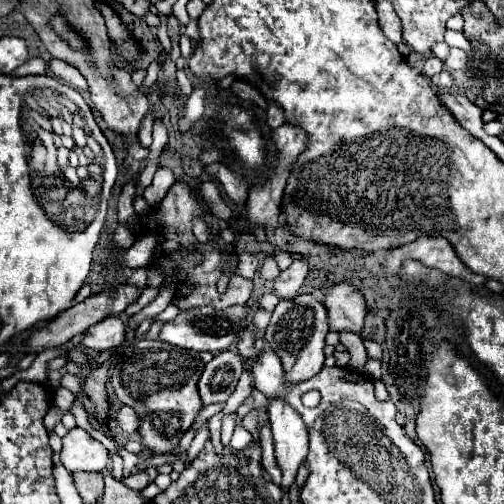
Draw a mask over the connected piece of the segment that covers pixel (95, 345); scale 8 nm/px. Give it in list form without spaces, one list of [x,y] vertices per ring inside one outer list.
[[[107,317],[95,325],[91,325],[85,333],[83,333],[83,345],[91,347],[91,349],[111,349],[117,347],[125,341],[125,325],[119,317]]]

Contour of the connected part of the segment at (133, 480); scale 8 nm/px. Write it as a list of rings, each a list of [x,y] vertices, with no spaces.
[[[141,471],[141,473],[133,473],[133,475],[129,475],[129,477],[123,477],[123,483],[125,483],[127,487],[135,489],[135,491],[141,491],[141,489],[149,483],[149,479],[147,479],[147,473]]]

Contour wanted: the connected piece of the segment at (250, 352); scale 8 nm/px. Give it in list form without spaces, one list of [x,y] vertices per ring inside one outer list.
[[[247,331],[241,337],[243,339],[239,339],[239,343],[237,343],[239,355],[245,357],[245,359],[255,359],[257,357],[257,349],[253,347],[253,341],[251,341],[251,337],[255,337],[255,331]]]

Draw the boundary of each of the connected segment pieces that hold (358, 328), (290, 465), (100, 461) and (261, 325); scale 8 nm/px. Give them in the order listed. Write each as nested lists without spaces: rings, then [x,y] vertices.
[[[335,285],[323,289],[325,307],[329,313],[331,331],[361,333],[365,321],[365,301],[363,295],[353,285]]]
[[[269,401],[269,421],[273,427],[275,459],[283,473],[283,489],[289,489],[297,477],[297,471],[305,463],[309,439],[307,427],[295,409],[287,407],[285,401]]]
[[[75,427],[63,437],[61,463],[67,471],[105,471],[109,455],[103,443],[93,439],[85,429]]]
[[[258,309],[255,312],[253,320],[257,328],[256,340],[263,337],[265,330],[269,324],[270,318],[271,318],[271,313],[267,313],[267,311],[263,309]]]

